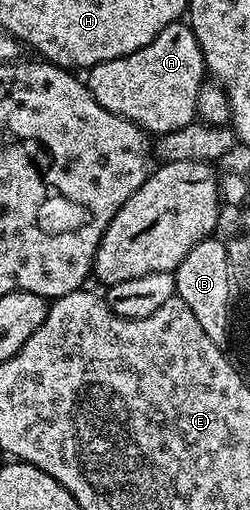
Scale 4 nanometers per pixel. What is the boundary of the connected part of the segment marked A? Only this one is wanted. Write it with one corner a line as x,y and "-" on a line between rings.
178,22
163,26
159,34
147,46
127,54
123,58
115,58
107,62
99,62
88,69
87,83
95,102
103,106
103,110
111,110
111,114
119,114
119,118
127,118
132,124
144,128
146,133
160,134
179,130
183,126
197,120
195,98
199,98
199,86
207,79
203,50
189,29
188,23

